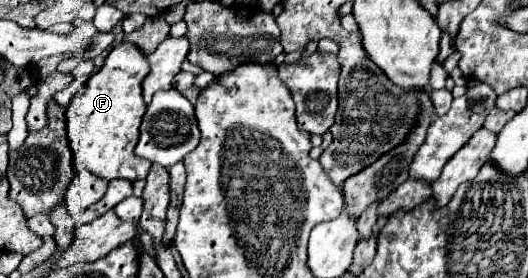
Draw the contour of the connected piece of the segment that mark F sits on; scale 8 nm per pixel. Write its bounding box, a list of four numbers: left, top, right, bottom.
[66,42,152,182]

